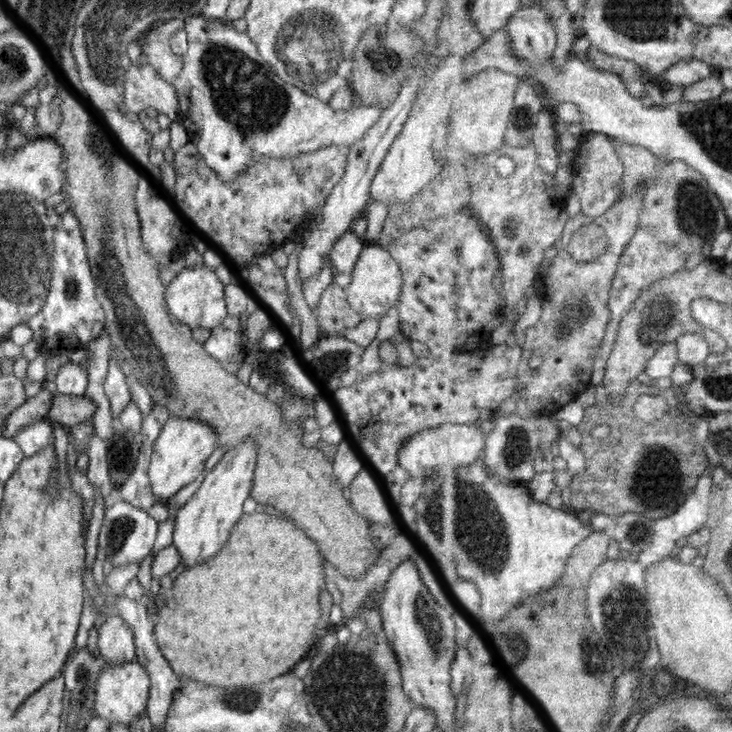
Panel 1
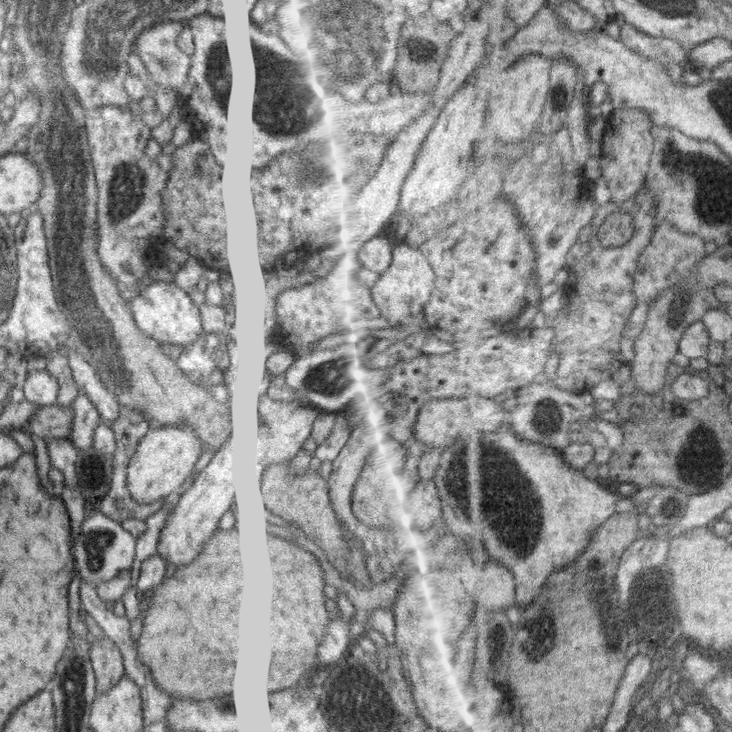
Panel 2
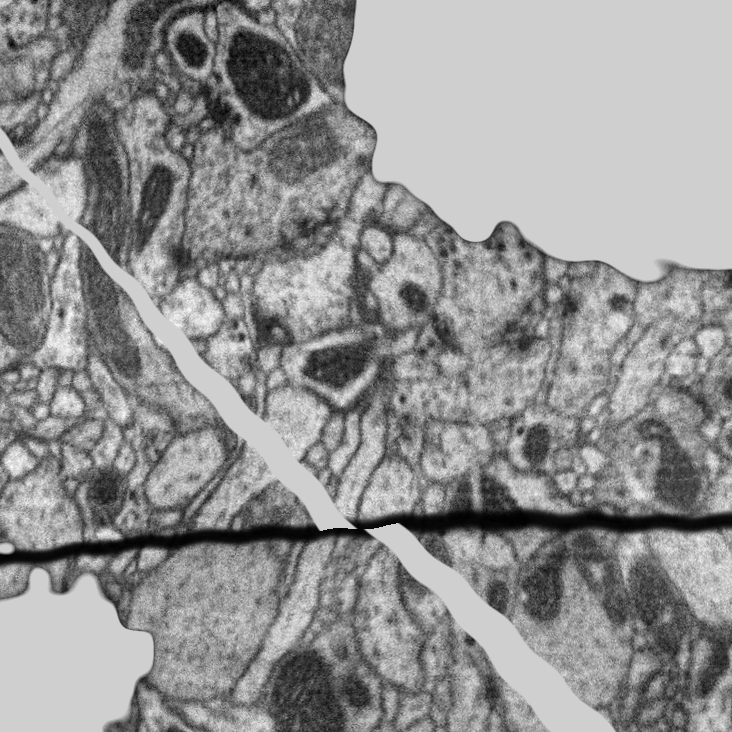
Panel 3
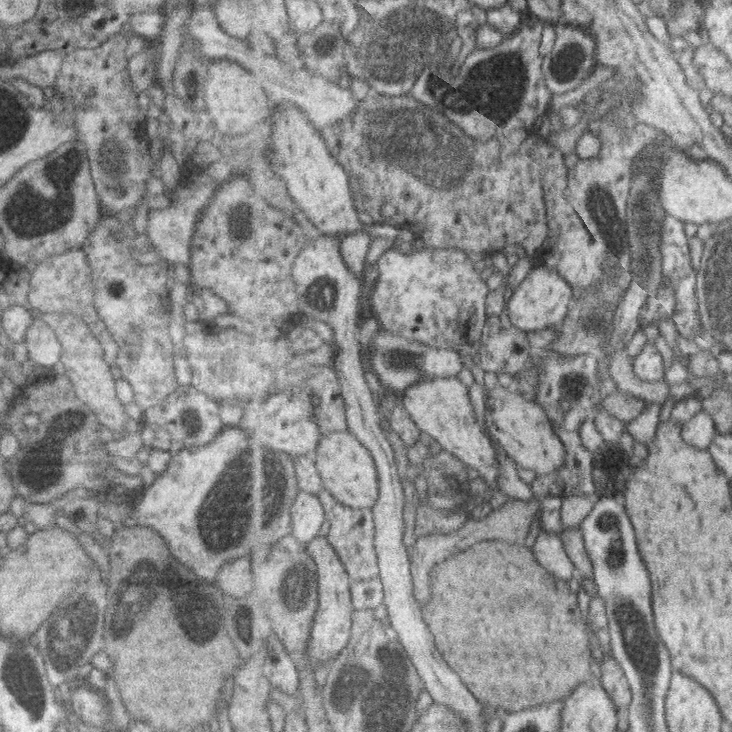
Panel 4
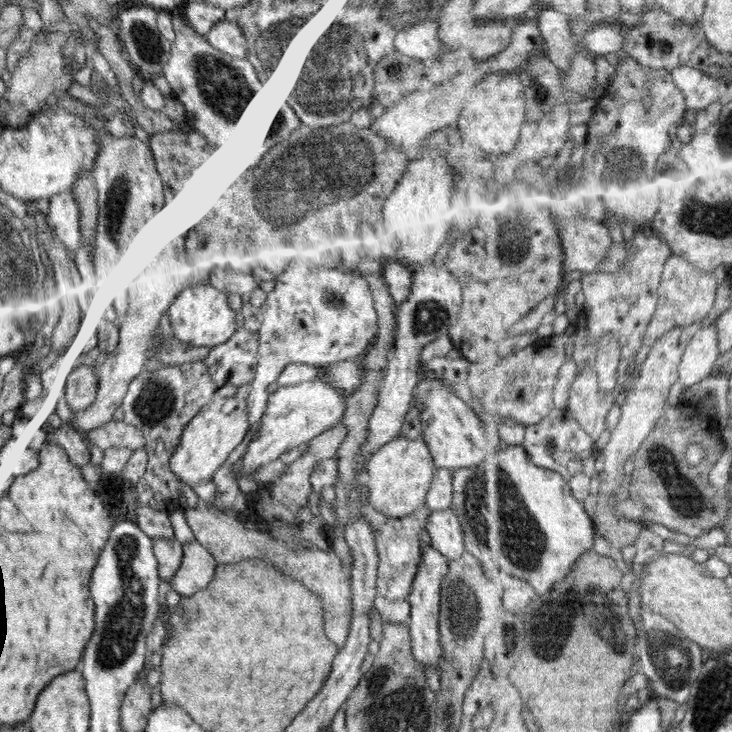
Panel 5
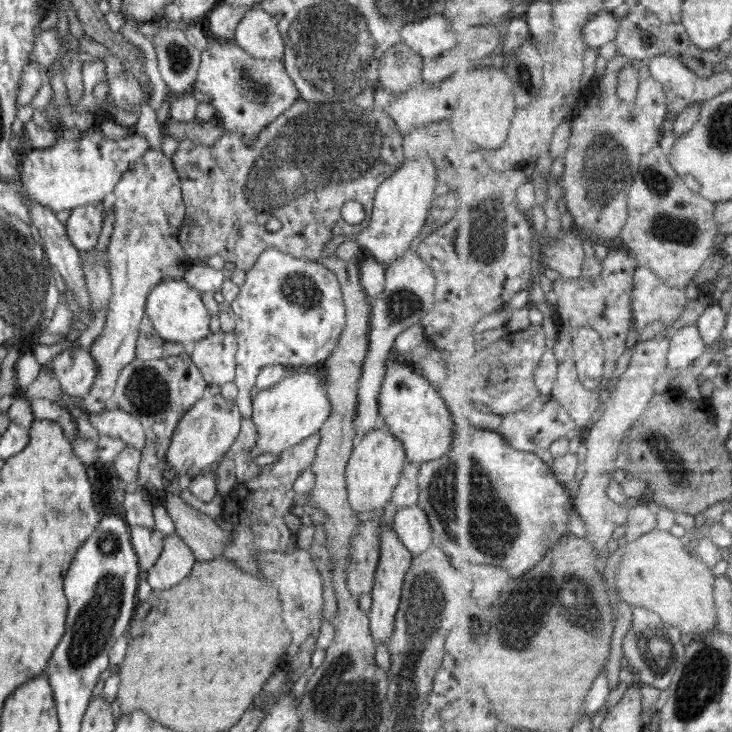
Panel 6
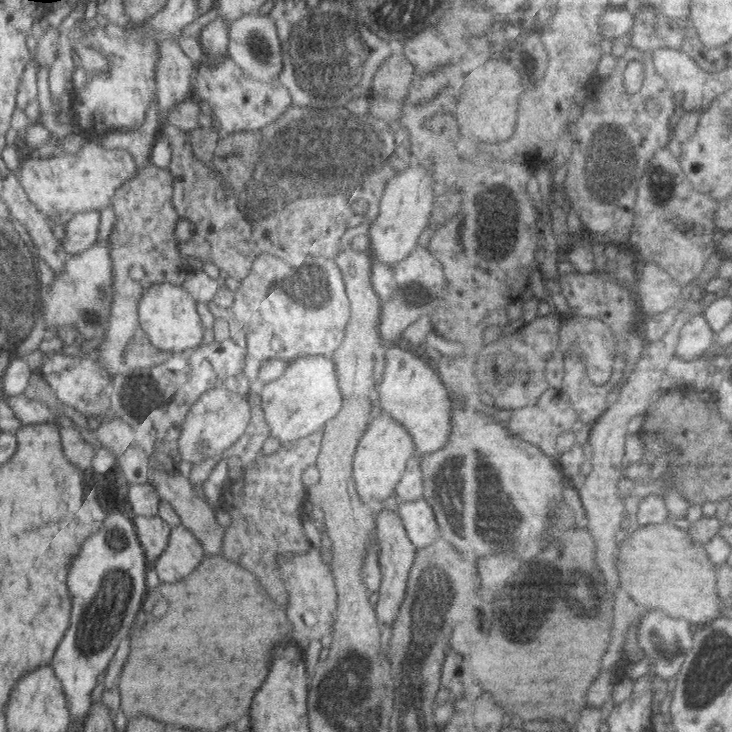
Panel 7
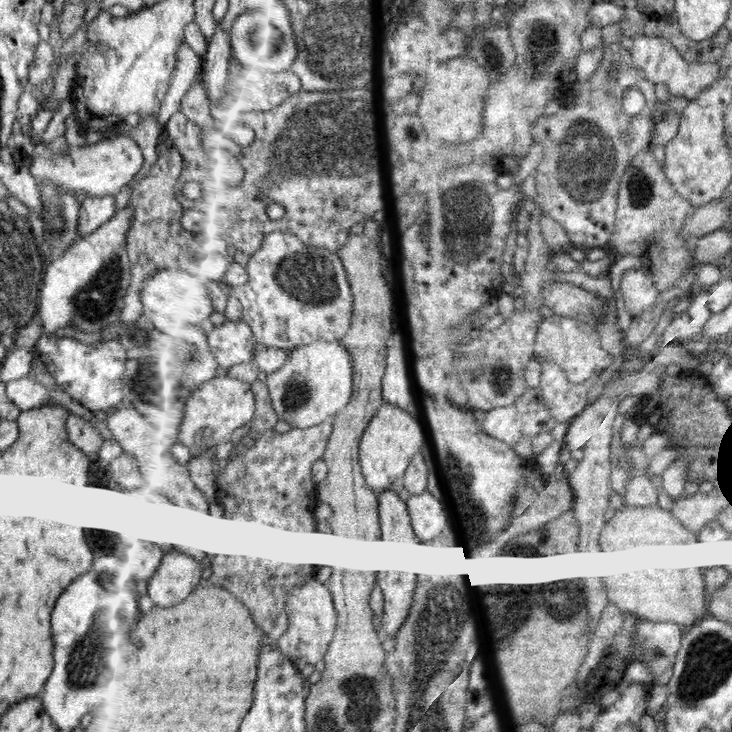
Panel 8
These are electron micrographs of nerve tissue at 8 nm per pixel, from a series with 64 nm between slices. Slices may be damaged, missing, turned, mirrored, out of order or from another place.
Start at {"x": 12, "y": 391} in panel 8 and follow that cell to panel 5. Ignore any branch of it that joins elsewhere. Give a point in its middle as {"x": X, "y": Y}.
{"x": 66, "y": 437}

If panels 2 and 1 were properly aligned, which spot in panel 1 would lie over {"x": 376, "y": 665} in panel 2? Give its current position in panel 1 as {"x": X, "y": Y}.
{"x": 359, "y": 643}

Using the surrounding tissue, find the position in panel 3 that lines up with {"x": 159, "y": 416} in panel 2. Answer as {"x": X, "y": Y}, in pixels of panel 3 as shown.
{"x": 177, "y": 426}

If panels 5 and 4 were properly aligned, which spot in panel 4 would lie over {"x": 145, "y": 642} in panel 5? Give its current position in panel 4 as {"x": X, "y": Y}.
{"x": 608, "y": 632}

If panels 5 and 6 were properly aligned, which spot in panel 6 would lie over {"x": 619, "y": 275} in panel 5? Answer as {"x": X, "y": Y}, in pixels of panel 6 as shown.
{"x": 590, "y": 280}

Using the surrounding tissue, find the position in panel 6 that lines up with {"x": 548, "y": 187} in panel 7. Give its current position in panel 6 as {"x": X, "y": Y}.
{"x": 541, "y": 194}

